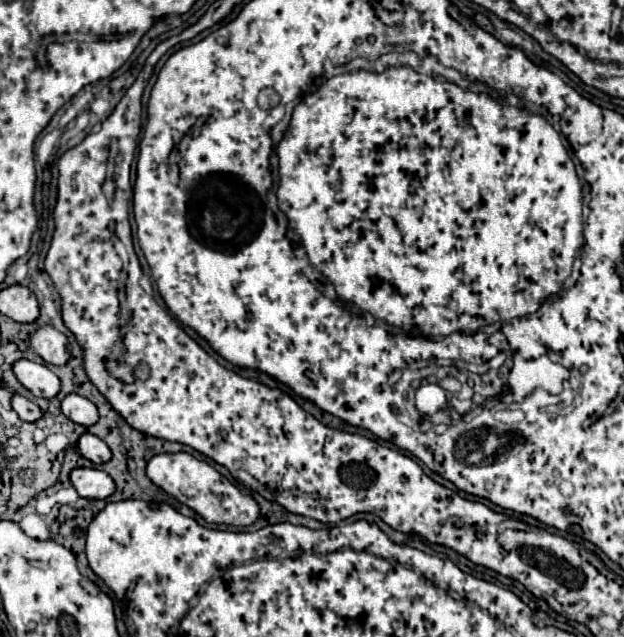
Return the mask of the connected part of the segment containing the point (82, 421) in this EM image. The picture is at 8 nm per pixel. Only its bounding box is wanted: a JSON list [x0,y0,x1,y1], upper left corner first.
[61,393,99,427]

